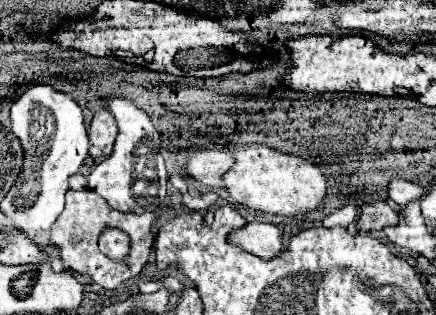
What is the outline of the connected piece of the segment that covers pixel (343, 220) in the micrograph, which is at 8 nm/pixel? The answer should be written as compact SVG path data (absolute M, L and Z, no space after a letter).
M348 204L338 210L337 212L328 215L323 221L322 225L326 228L331 228L333 226L341 226L347 228L350 223L352 223L357 215L357 207L352 204Z

